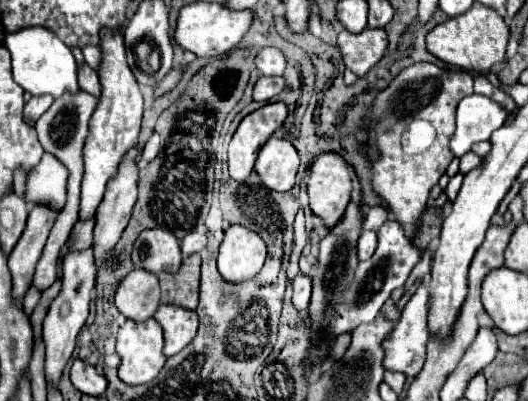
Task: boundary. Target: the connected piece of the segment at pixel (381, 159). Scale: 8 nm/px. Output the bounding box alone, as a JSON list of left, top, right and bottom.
[367,62,473,238]

